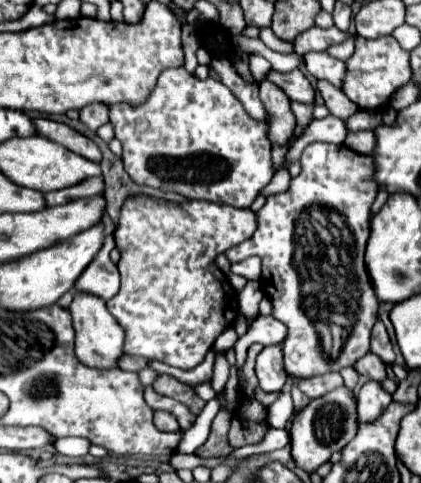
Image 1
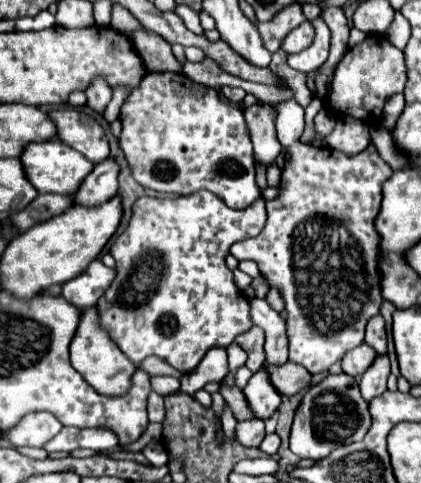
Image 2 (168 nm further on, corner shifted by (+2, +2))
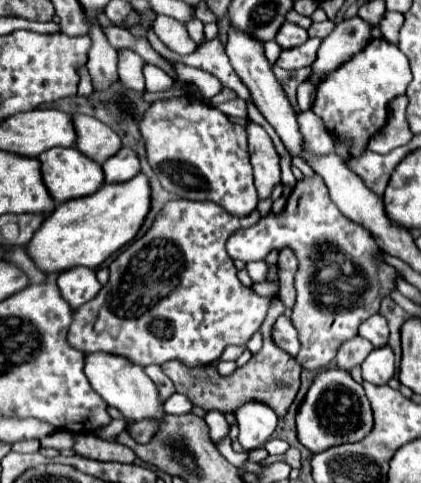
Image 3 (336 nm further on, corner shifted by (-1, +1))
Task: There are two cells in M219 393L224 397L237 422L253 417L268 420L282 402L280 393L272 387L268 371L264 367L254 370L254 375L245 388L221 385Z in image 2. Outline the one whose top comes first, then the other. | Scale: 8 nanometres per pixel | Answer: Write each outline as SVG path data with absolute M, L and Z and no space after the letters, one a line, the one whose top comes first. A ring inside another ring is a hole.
M264 367L254 370L254 375L248 381L242 393L248 402L248 408L254 418L268 420L272 418L282 402L282 397L276 388L272 387L268 371Z
M221 385L219 393L224 397L227 406L232 410L232 414L234 414L233 416L237 422L253 418L241 388Z

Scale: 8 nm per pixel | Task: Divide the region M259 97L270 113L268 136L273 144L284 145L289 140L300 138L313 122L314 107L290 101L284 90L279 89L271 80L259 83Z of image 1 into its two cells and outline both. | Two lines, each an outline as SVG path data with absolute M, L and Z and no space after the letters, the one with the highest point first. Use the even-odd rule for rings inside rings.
M264 79L259 83L259 97L270 113L268 119L268 136L273 144L284 145L293 138L297 120L294 117L290 97L279 89L271 80Z
M291 101L291 106L294 112L294 117L297 120L293 137L294 139L297 139L304 134L306 128L308 128L310 123L315 120L313 116L314 107L293 101Z

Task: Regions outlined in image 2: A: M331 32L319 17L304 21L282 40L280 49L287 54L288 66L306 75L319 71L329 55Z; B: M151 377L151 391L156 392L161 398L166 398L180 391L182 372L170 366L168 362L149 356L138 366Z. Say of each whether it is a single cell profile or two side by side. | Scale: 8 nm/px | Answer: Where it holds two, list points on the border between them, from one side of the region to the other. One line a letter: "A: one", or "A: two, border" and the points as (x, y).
A: two, border (311, 21), (314, 31), (313, 40), (304, 49), (287, 55)
B: two, border (151, 377), (159, 374), (180, 379)

